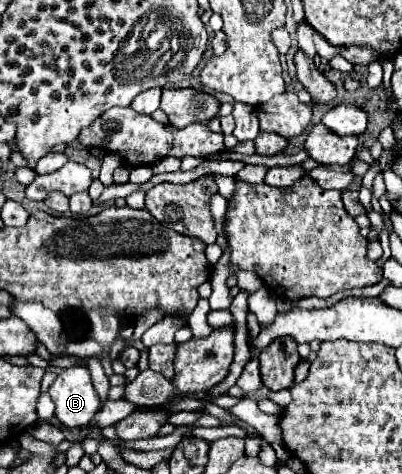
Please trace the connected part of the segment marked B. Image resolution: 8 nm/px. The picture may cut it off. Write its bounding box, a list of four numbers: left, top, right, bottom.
[49,366,101,428]

